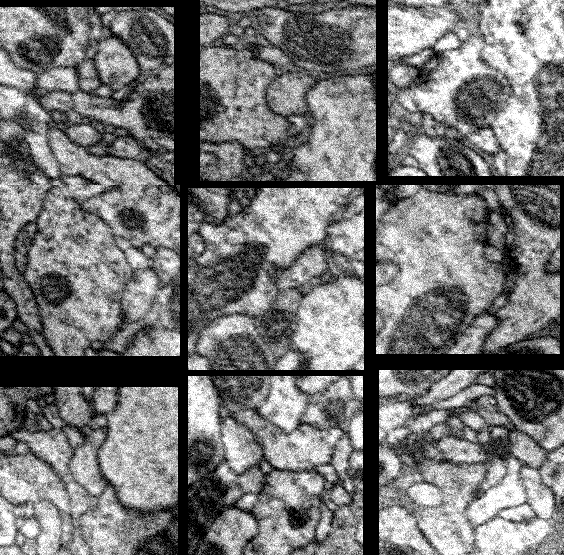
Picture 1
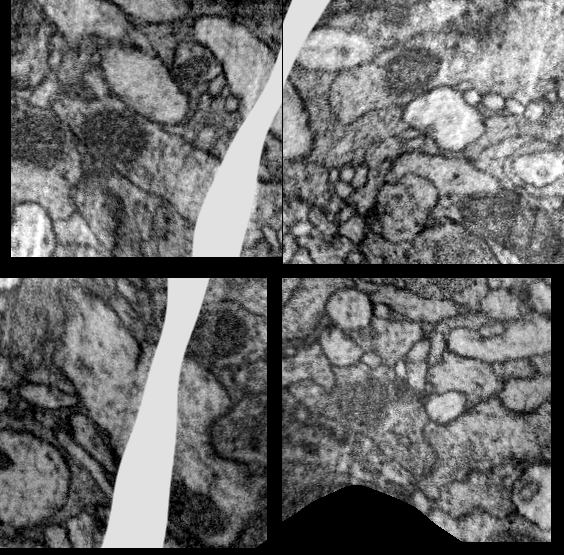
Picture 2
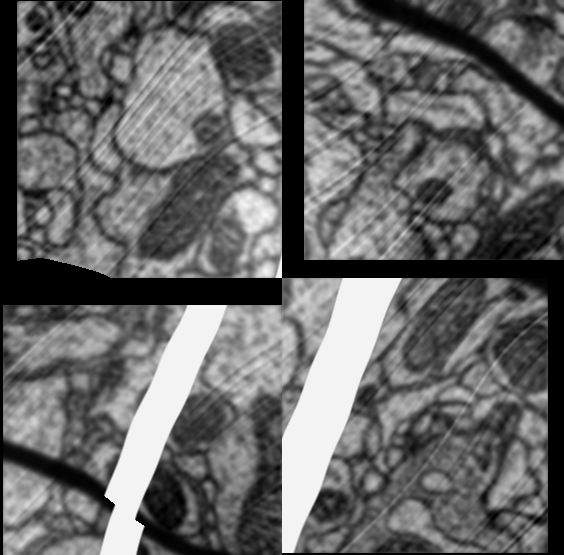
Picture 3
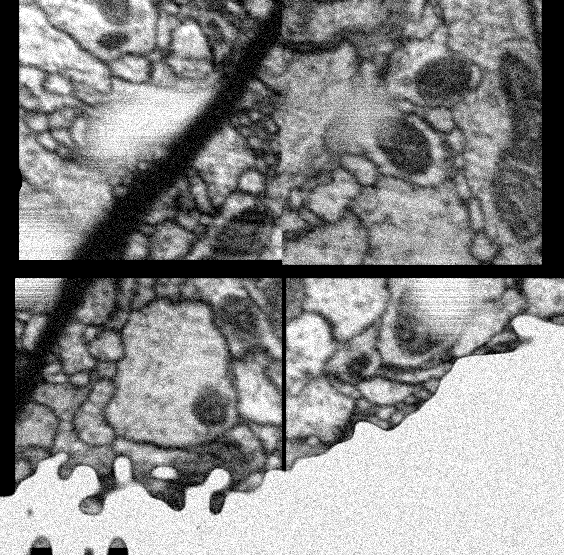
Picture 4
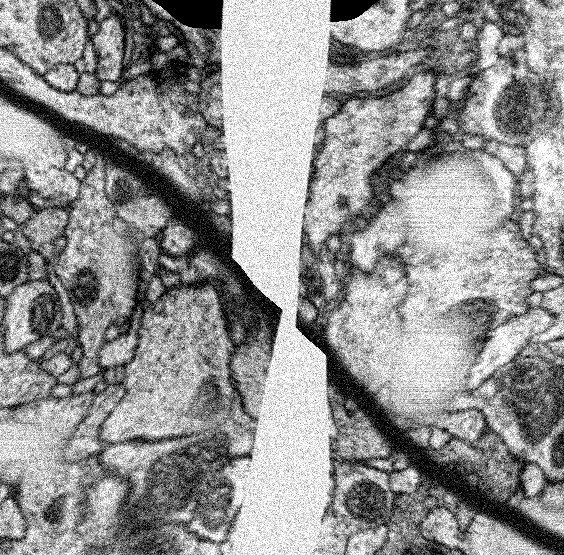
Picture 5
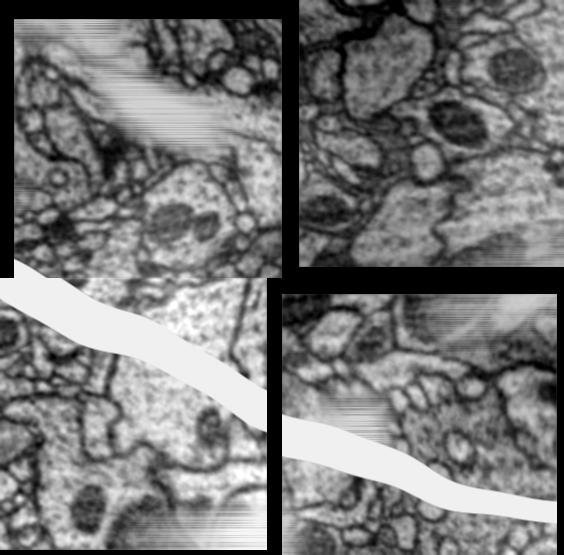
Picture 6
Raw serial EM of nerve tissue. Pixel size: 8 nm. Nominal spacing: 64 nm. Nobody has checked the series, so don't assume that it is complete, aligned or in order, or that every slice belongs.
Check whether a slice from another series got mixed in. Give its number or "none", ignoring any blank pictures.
2

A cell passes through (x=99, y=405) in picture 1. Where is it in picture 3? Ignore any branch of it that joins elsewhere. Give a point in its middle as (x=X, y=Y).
(x=122, y=69)

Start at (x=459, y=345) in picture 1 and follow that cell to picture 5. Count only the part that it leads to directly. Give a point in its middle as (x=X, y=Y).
(x=507, y=341)

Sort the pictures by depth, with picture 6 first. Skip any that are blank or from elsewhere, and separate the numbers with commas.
6, 5, 4, 3, 1

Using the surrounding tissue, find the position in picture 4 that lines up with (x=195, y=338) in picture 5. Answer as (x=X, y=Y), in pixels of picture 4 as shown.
(x=191, y=338)

